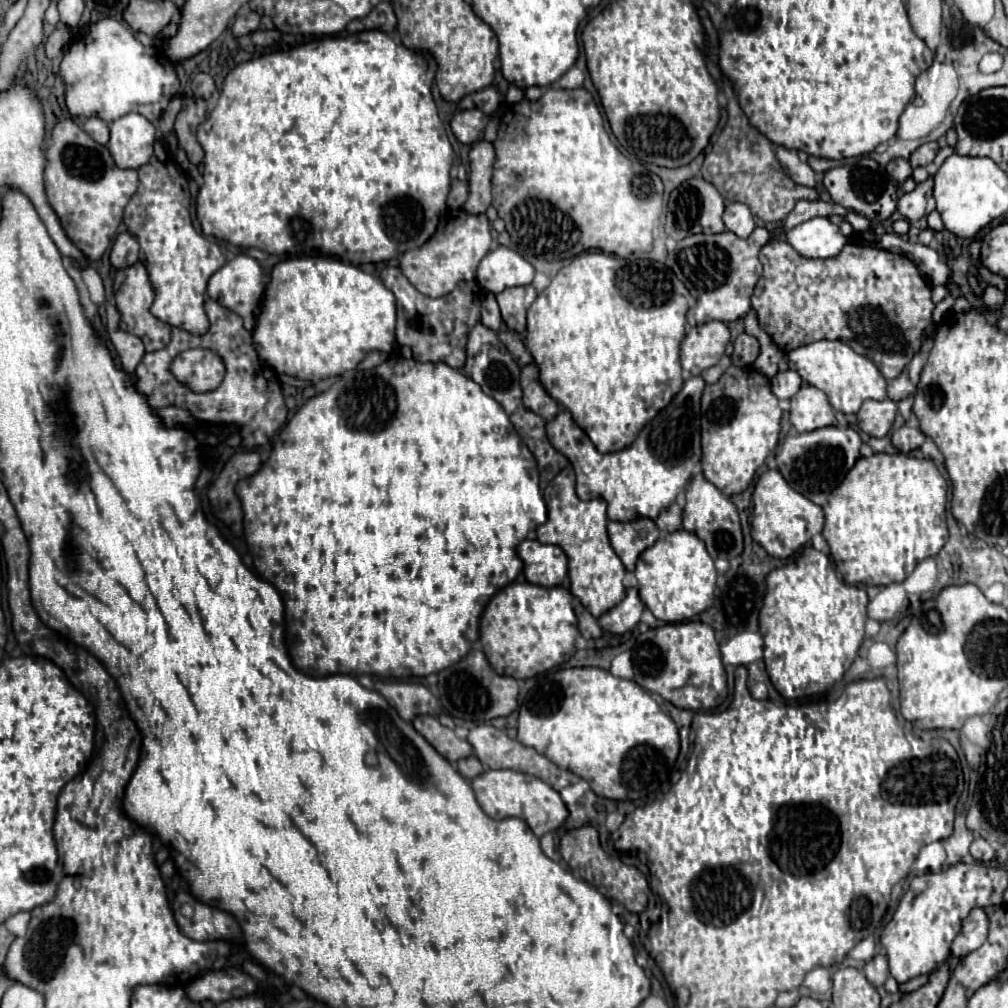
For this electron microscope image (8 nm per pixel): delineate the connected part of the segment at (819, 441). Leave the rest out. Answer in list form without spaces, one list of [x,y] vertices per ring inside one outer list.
[[[828,426],[812,432],[804,432],[798,436],[786,436],[782,450],[776,456],[778,470],[782,472],[784,480],[808,500],[816,502],[818,506],[828,504],[828,494],[844,480],[848,470],[860,456],[860,436],[852,428],[838,428]]]

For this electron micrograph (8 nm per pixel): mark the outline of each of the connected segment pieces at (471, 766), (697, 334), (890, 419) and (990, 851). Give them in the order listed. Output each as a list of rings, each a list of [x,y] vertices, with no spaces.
[[[468,756],[468,758],[458,760],[458,772],[460,772],[464,778],[472,780],[472,778],[476,778],[478,774],[484,772],[484,766],[480,764],[480,760],[478,760],[476,756]]]
[[[712,320],[690,328],[680,346],[682,368],[692,376],[702,374],[706,368],[718,364],[726,344],[730,340],[730,330],[724,322]]]
[[[866,400],[858,410],[858,428],[874,438],[884,438],[896,418],[898,406],[892,400]]]
[[[980,836],[972,842],[970,854],[972,854],[972,858],[974,858],[976,862],[982,862],[982,864],[988,864],[988,862],[992,862],[992,860],[996,858],[994,848],[992,848],[984,838],[980,838]]]

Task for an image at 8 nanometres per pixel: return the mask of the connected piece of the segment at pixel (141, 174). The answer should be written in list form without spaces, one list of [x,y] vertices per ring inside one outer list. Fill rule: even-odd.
[[[152,156],[148,164],[138,168],[138,178],[138,192],[124,210],[124,224],[130,234],[136,234],[136,240],[144,250],[144,264],[156,290],[150,312],[170,326],[202,336],[210,326],[204,312],[206,286],[210,276],[226,264],[226,256],[212,240],[192,234],[192,226],[188,226],[188,180],[174,164],[160,162]],[[184,206],[188,206],[188,210]]]

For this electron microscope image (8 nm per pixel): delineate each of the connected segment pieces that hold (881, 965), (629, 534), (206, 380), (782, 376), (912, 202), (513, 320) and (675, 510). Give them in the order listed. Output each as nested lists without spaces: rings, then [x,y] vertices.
[[[876,954],[870,962],[866,962],[866,966],[862,968],[862,972],[866,974],[866,978],[868,978],[868,982],[870,982],[872,986],[876,986],[876,988],[878,988],[878,986],[884,986],[886,978],[890,976],[886,956],[884,956],[884,954]]]
[[[636,518],[632,522],[608,522],[608,534],[612,548],[626,570],[634,572],[638,556],[658,540],[660,530],[654,520]]]
[[[196,348],[196,350],[186,350],[172,362],[172,374],[180,378],[180,382],[188,382],[192,390],[204,392],[204,390],[214,390],[224,376],[224,364],[220,356],[212,354],[212,350]]]
[[[786,370],[786,372],[778,372],[772,380],[772,392],[784,400],[784,398],[792,398],[798,390],[800,390],[800,384],[802,384],[802,378],[794,372],[794,370]]]
[[[932,178],[920,182],[912,192],[902,194],[898,200],[898,212],[910,222],[916,222],[926,216],[926,204],[930,196],[932,196]]]
[[[506,288],[504,292],[496,294],[504,324],[508,330],[522,334],[526,330],[526,306],[524,306],[524,288]]]
[[[672,504],[668,510],[662,510],[656,518],[656,524],[662,532],[676,532],[682,526],[682,508],[678,504]]]

